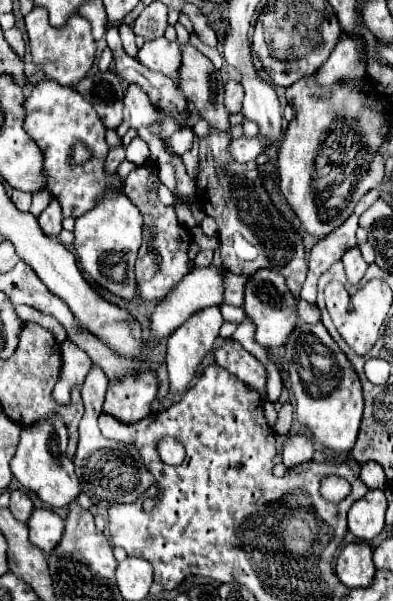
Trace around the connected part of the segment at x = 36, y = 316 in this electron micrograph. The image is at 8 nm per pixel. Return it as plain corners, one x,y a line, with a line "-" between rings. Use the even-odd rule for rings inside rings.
16,306
16,314
20,314
20,318
24,322
36,322
36,324
48,328
48,332
52,332
58,342
62,342
66,338
66,330
52,316
40,312
40,310
32,308
32,306

